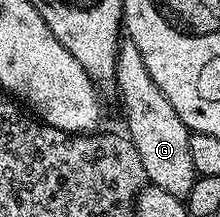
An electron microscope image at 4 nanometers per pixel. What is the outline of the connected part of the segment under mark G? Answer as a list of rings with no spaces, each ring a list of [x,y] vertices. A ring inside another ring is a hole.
[[[130,38],[124,39],[120,43],[119,52],[116,54],[115,87],[117,97],[119,96],[120,102],[123,103],[123,112],[127,115],[126,135],[137,146],[137,154],[141,154],[141,166],[145,166],[148,181],[161,186],[161,190],[165,190],[169,194],[180,198],[187,197],[189,190],[193,190],[193,182],[197,178],[193,158],[189,155],[189,138],[192,131],[185,126],[185,122],[181,122],[177,110],[173,110],[173,102],[169,102],[169,98],[165,98],[165,94],[161,94],[161,86],[157,86],[157,82],[153,82],[153,78],[145,66],[145,58],[141,58],[141,50],[137,50],[137,46]]]

